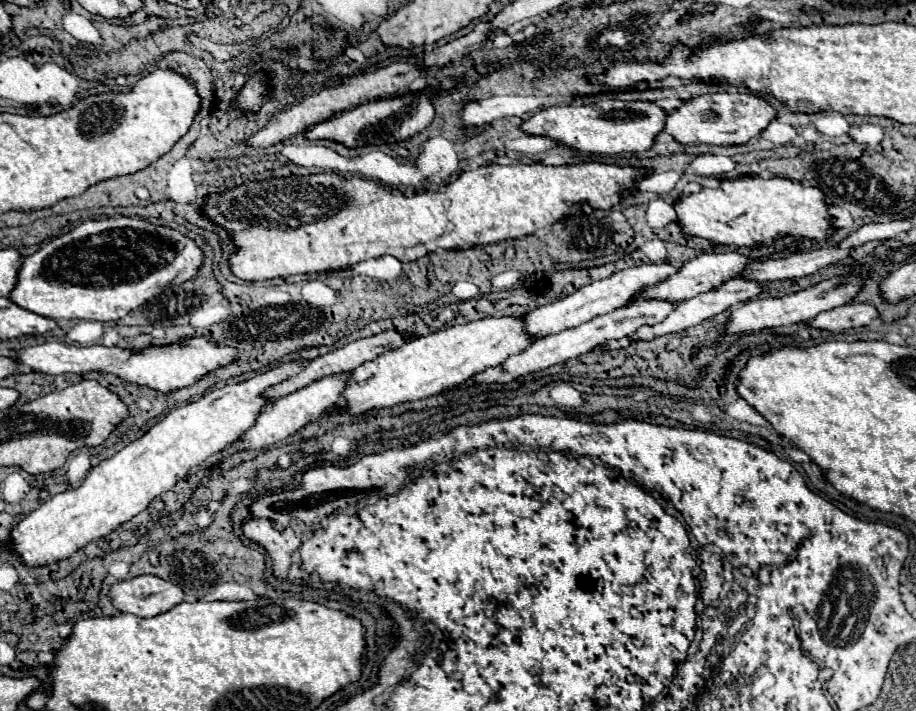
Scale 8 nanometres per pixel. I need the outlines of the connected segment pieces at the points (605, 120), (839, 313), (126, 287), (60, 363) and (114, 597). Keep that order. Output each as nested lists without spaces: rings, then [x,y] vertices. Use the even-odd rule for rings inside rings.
[[[602,100],[580,106],[552,106],[540,110],[520,124],[520,130],[532,136],[544,136],[556,144],[586,152],[586,154],[622,154],[644,152],[654,144],[654,138],[664,130],[666,112],[650,102]]]
[[[846,304],[840,308],[832,308],[828,312],[818,314],[814,320],[810,320],[810,326],[830,330],[830,332],[840,332],[846,328],[858,328],[858,326],[868,326],[880,316],[878,308],[872,304]]]
[[[106,218],[106,220],[88,220],[74,228],[72,232],[54,238],[46,246],[42,246],[32,256],[24,258],[20,264],[16,288],[10,292],[10,300],[28,312],[36,312],[44,318],[52,320],[98,320],[110,322],[124,318],[130,310],[142,306],[152,296],[162,290],[182,284],[198,272],[202,264],[202,250],[184,234],[172,228],[150,224],[142,218]]]
[[[190,338],[182,344],[172,344],[172,346],[160,346],[160,348],[146,348],[138,354],[132,354],[130,350],[120,350],[120,348],[106,348],[106,346],[74,346],[66,342],[44,342],[36,346],[28,346],[22,350],[14,350],[10,354],[16,362],[20,362],[24,368],[32,372],[42,372],[42,374],[84,374],[84,372],[110,372],[118,374],[122,380],[136,382],[150,386],[160,392],[172,392],[178,388],[192,386],[196,380],[200,380],[204,374],[210,370],[216,370],[220,366],[226,366],[236,360],[236,350],[228,346],[218,346],[212,344],[208,338]]]
[[[136,576],[132,580],[120,580],[110,588],[110,602],[114,608],[138,618],[152,618],[168,612],[182,600],[182,590],[158,576]]]

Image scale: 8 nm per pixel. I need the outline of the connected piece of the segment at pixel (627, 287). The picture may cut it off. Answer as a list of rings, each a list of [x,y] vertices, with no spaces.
[[[650,262],[650,264],[626,268],[626,270],[612,274],[610,278],[592,282],[592,284],[576,290],[574,294],[570,294],[554,304],[540,306],[540,308],[524,314],[522,318],[532,336],[548,336],[548,334],[556,334],[556,332],[562,332],[568,328],[576,328],[600,314],[608,314],[608,312],[614,312],[616,308],[624,308],[628,302],[632,302],[636,298],[636,292],[642,292],[644,288],[648,288],[652,284],[660,284],[660,280],[664,280],[664,276],[672,276],[672,272],[676,272],[676,268],[678,266],[674,266],[670,262],[660,262],[660,264]]]

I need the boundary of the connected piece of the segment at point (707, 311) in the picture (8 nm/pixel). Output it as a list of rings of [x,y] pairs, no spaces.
[[[742,276],[738,278],[732,278],[728,280],[726,284],[722,284],[718,290],[710,290],[710,292],[704,292],[704,294],[698,294],[690,300],[682,300],[678,302],[678,306],[674,308],[674,312],[660,324],[654,324],[654,326],[642,326],[638,332],[634,332],[630,338],[620,338],[620,340],[610,340],[606,346],[602,346],[600,350],[612,350],[612,348],[624,348],[628,346],[630,342],[634,340],[654,340],[656,336],[662,336],[662,334],[670,334],[670,332],[680,332],[680,330],[686,330],[690,326],[696,326],[708,318],[714,318],[716,314],[728,310],[730,306],[738,304],[738,302],[746,302],[746,300],[754,300],[758,298],[762,292],[764,292],[764,282],[758,282],[758,280],[744,280]]]

